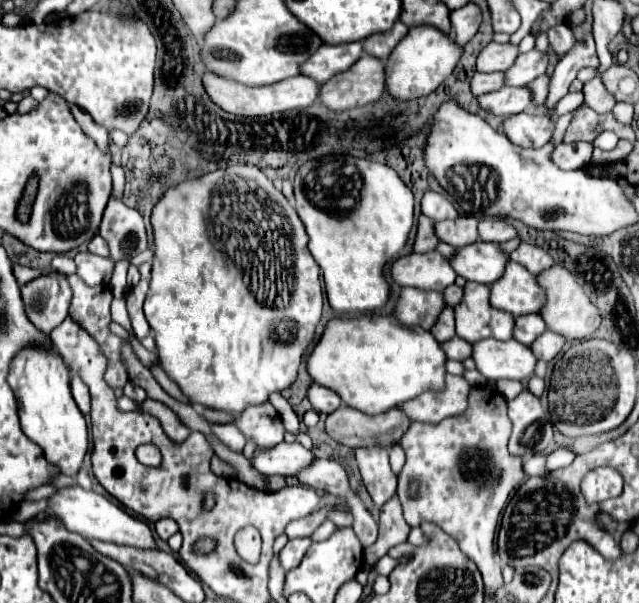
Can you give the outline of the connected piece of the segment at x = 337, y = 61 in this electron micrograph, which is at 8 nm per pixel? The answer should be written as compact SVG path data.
M341 43L341 45L321 45L309 61L303 65L303 75L309 75L317 83L327 83L337 73L347 71L363 55L361 43Z

